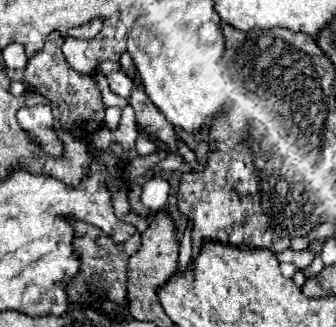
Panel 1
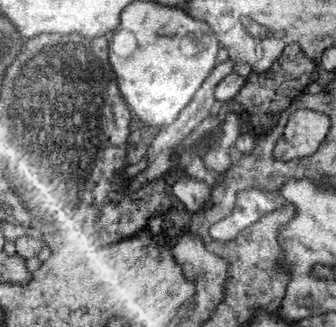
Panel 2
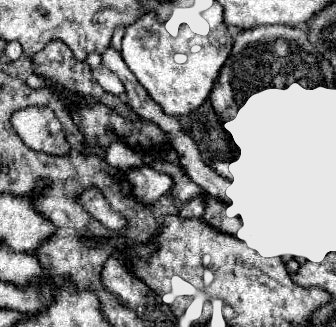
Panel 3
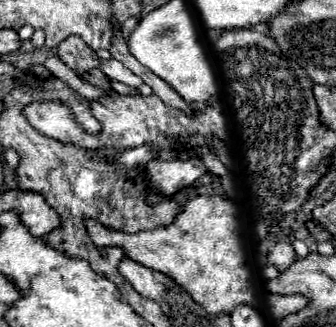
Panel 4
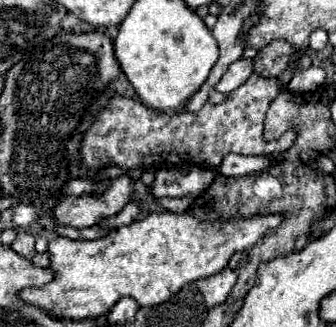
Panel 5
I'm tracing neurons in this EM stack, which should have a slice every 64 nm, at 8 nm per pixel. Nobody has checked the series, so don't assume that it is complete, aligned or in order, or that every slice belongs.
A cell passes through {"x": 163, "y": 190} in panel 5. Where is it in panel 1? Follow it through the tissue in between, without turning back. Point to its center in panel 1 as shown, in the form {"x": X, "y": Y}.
{"x": 156, "y": 192}

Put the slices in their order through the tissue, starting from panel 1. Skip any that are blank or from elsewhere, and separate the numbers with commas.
1, 2, 3, 4, 5

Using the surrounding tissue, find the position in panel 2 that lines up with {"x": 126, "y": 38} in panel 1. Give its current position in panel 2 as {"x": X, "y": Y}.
{"x": 219, "y": 40}

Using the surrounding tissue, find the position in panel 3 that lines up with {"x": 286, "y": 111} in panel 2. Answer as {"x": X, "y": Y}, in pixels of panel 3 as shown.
{"x": 54, "y": 106}

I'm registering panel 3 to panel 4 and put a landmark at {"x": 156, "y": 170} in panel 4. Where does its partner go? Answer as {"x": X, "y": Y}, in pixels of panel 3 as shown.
{"x": 133, "y": 175}

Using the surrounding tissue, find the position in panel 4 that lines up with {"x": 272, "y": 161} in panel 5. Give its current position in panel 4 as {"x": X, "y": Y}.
{"x": 83, "y": 154}

